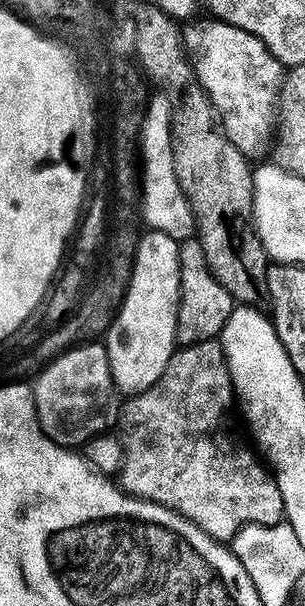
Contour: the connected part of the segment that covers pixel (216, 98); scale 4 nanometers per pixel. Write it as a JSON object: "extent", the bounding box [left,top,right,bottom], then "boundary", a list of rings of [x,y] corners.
{"extent":[184,19,283,158],"boundary":[[[208,19],[184,25],[185,53],[189,55],[189,63],[209,95],[225,137],[246,158],[261,156],[264,152],[266,155],[275,136],[275,113],[279,108],[283,65],[269,53],[264,42],[255,38],[255,34],[223,20]]]}

